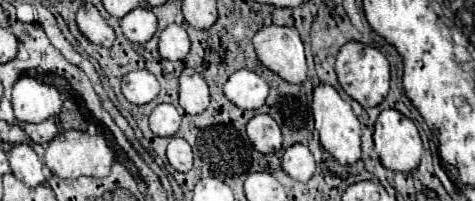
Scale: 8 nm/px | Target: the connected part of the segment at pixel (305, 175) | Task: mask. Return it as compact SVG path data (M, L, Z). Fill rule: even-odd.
M293 144L291 148L287 148L281 166L297 182L307 182L315 174L315 160L309 148L303 144Z

